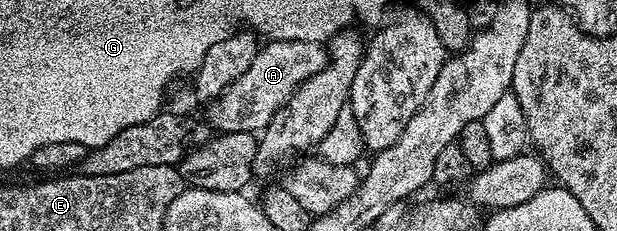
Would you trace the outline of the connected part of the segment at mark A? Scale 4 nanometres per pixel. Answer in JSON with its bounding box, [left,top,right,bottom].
[206,40,330,133]

